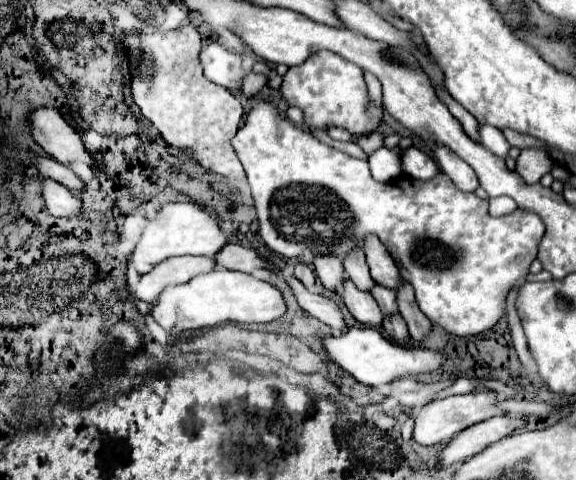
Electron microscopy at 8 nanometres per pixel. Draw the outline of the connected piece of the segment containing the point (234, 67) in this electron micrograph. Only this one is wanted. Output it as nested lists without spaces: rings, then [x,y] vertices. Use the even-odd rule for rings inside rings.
[[[219,42],[203,48],[201,64],[205,68],[205,76],[221,86],[239,86],[245,74],[251,72],[251,68],[243,62],[241,54],[227,50]]]

